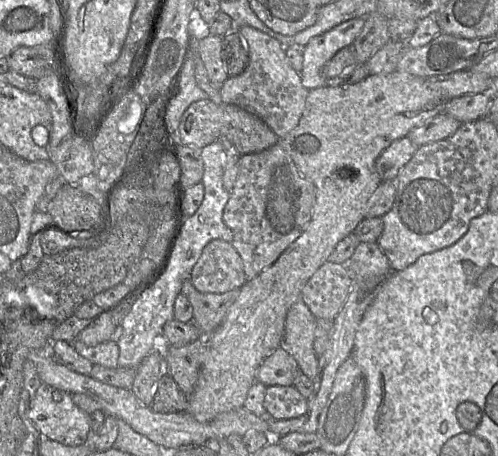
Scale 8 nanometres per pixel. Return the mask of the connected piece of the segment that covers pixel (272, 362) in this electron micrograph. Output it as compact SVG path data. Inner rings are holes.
M281 346L263 361L257 371L256 381L266 387L292 386L299 372L299 365L294 357Z

